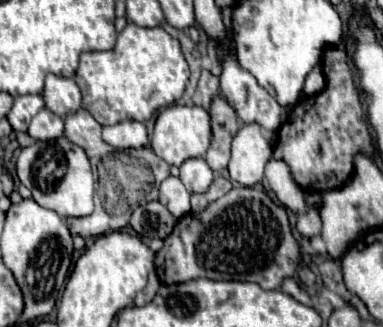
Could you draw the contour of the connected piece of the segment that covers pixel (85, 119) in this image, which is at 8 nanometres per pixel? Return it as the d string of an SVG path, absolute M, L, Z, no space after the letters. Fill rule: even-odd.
M82 108L66 116L64 136L86 150L91 166L98 172L98 191L100 191L100 162L104 156L117 152L102 140L101 133L102 126Z

